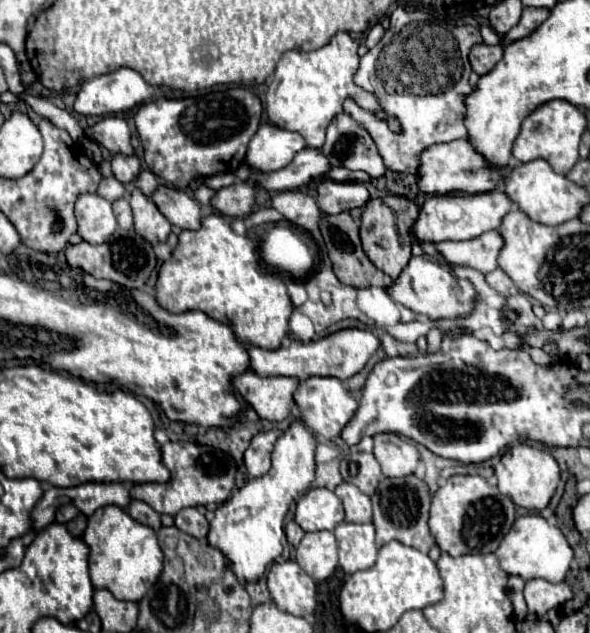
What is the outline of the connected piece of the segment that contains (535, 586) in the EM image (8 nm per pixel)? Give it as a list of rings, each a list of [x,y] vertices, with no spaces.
[[[530,579],[524,587],[524,599],[528,611],[542,617],[546,611],[564,605],[574,597],[568,583],[550,583],[544,579]]]

